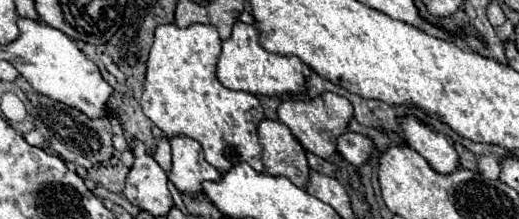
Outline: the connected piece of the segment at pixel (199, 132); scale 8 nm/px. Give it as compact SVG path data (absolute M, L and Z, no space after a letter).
M175 24L167 26L157 26L155 30L155 42L149 52L147 60L147 78L145 78L145 90L141 98L141 108L145 116L159 128L163 130L165 136L175 138L175 136L189 136L197 140L203 146L205 160L215 166L219 172L229 172L233 164L247 162L253 170L263 172L263 162L261 154L263 148L259 144L257 136L257 126L265 120L263 106L257 96L247 94L247 92L233 92L225 88L217 76L215 76L215 66L221 56L221 38L217 28L211 24L193 24L189 28L179 28Z

